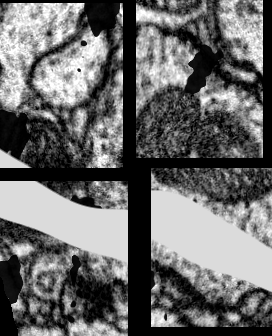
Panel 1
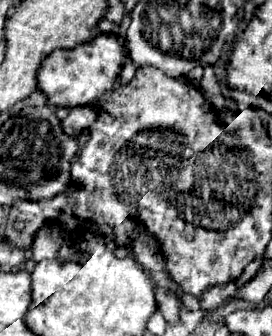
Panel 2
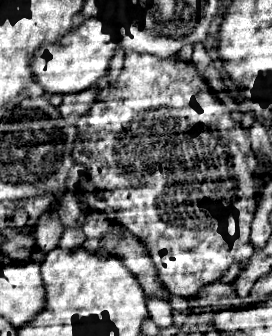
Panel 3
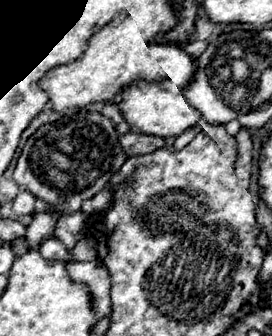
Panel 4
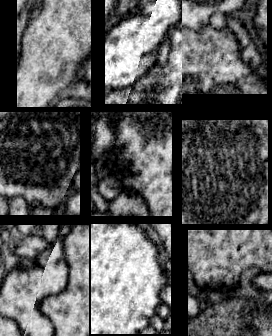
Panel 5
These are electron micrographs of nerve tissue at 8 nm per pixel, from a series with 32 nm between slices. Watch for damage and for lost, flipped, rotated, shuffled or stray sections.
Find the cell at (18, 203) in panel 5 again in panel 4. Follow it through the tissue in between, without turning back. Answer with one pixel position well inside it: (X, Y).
(22, 205)

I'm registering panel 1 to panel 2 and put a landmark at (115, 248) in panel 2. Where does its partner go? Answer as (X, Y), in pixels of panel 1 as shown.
(117, 321)

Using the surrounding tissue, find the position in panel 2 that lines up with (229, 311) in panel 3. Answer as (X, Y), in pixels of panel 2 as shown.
(240, 316)

